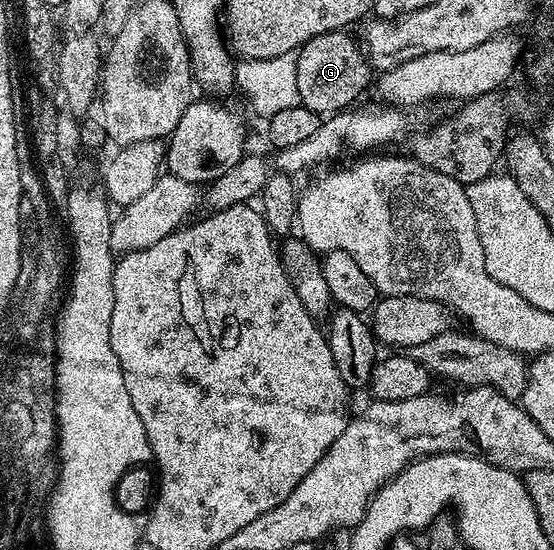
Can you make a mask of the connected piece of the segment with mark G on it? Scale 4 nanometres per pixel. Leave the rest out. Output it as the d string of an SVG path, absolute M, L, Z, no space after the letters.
M348 31L328 32L327 34L319 34L315 38L307 41L297 52L298 70L296 71L296 81L298 83L298 98L301 105L307 110L318 114L332 114L335 112L344 112L350 106L356 105L357 100L365 92L365 87L370 87L371 67L362 45L349 37Z

